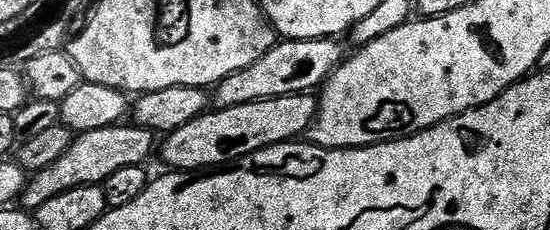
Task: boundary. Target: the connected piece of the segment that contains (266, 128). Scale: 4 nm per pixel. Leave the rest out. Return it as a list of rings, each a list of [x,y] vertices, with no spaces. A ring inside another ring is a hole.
[[[312,93],[274,97],[266,101],[254,101],[250,105],[234,105],[234,109],[212,109],[190,121],[190,125],[182,125],[182,129],[174,129],[163,136],[164,159],[172,171],[204,173],[209,169],[219,169],[267,147],[299,140],[315,121],[317,110],[318,99]]]

